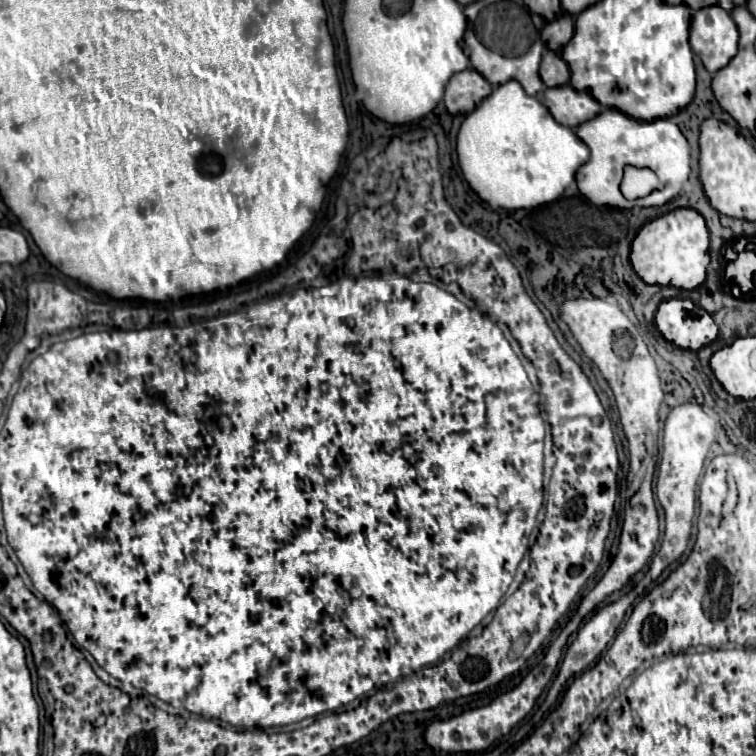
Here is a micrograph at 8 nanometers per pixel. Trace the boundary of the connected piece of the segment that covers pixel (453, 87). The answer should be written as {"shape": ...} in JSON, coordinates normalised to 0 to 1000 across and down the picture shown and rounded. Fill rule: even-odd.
{"shape":[[[615,91],[610,97],[602,97],[597,102],[597,107],[591,110],[591,115],[589,115],[589,142],[597,152],[620,149],[649,120],[652,120],[652,115],[644,110],[644,104],[634,94]]]}

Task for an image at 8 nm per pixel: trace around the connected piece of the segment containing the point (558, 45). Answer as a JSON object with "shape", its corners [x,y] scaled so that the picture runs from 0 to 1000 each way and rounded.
{"shape":[[[742,17],[734,28],[718,36],[716,49],[729,67],[742,67],[745,60],[758,49],[758,36],[761,36],[758,22],[753,17]]]}

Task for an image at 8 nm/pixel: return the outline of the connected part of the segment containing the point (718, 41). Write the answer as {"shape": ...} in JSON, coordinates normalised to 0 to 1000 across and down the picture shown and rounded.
{"shape":[[[951,7],[919,15],[914,30],[911,60],[922,70],[938,97],[956,91],[975,70],[978,41],[967,20]]]}

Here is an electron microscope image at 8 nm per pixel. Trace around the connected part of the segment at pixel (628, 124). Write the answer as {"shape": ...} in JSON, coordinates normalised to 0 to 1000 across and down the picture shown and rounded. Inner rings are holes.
{"shape":[[[800,144],[787,157],[766,165],[763,179],[782,197],[779,213],[763,229],[763,247],[787,271],[806,271],[806,274],[821,274],[821,276],[835,276],[840,271],[843,274],[880,271],[882,266],[898,258],[901,245],[909,239],[909,234],[914,233],[917,226],[914,221],[922,218],[922,197],[917,193],[914,200],[909,183],[890,163],[888,155],[858,163],[858,160],[837,157],[816,144]],[[827,218],[858,221],[861,226],[869,229],[872,239],[880,247],[872,255],[861,255],[861,266],[829,266],[819,253]]]}

